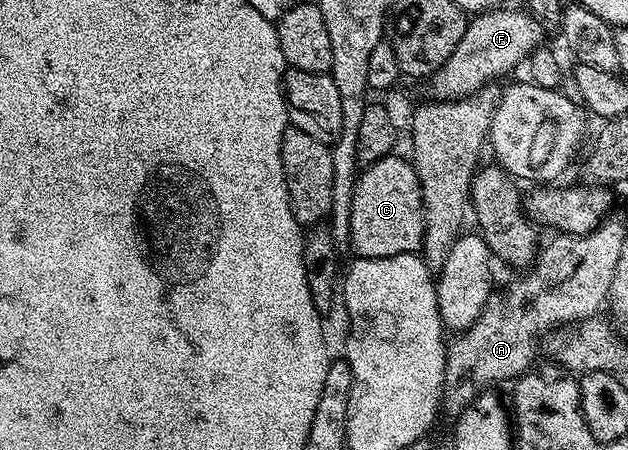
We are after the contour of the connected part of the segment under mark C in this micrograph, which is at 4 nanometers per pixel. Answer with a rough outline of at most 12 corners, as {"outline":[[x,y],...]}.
{"outline":[[391,153],[357,175],[348,245],[358,258],[417,254],[419,176]]}

